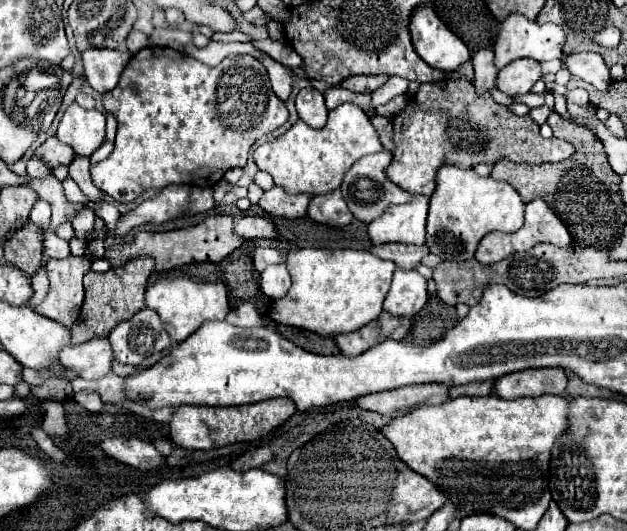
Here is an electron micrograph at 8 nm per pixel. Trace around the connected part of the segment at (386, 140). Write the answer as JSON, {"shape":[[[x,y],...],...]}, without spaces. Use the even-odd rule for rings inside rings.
{"shape":[[[374,115],[374,129],[378,131],[384,149],[388,149],[392,153],[394,151],[394,141],[392,141],[392,123],[390,123],[390,119]]]}

